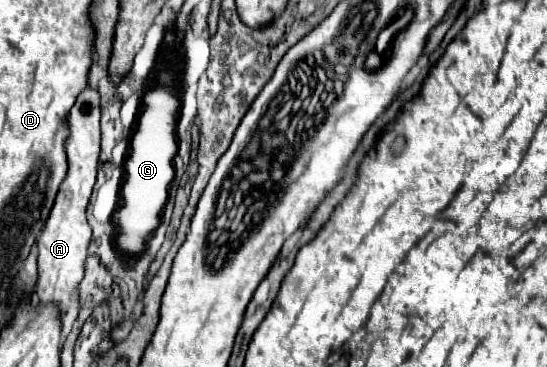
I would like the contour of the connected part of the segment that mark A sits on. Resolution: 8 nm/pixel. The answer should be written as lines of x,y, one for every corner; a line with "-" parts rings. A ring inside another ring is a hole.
85,88
75,106
69,114
69,138
65,142
67,160
69,160
69,174
63,180
53,210
49,214
49,220
45,224
43,234
37,238
39,246
39,280
37,280
37,298
41,304
55,302
61,312
67,312
71,298
77,294
77,286
83,280
83,262
87,256
87,246
91,240
91,226
87,224
85,210
89,204
89,196
95,184
97,174
97,162
99,162
99,118
101,118
101,106
99,106
99,92
95,88

